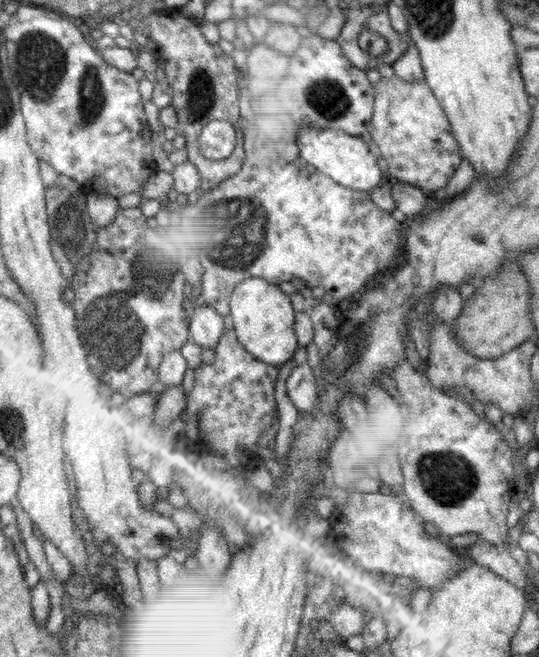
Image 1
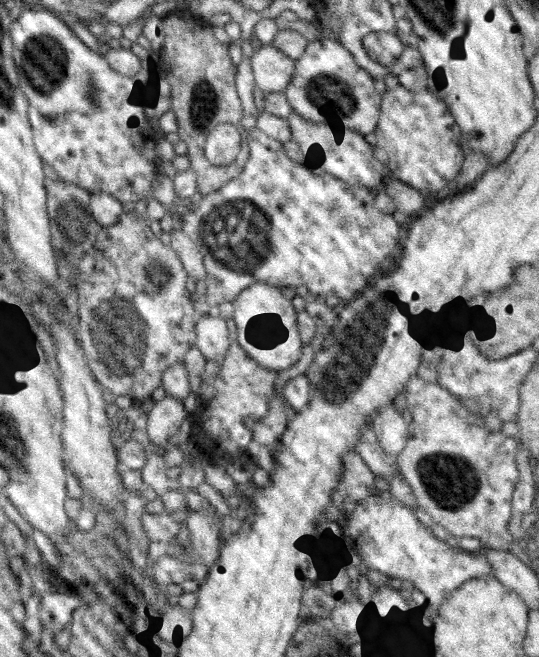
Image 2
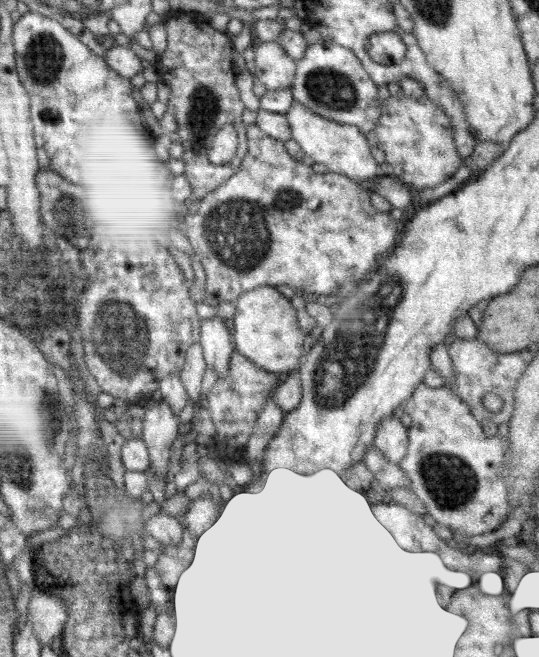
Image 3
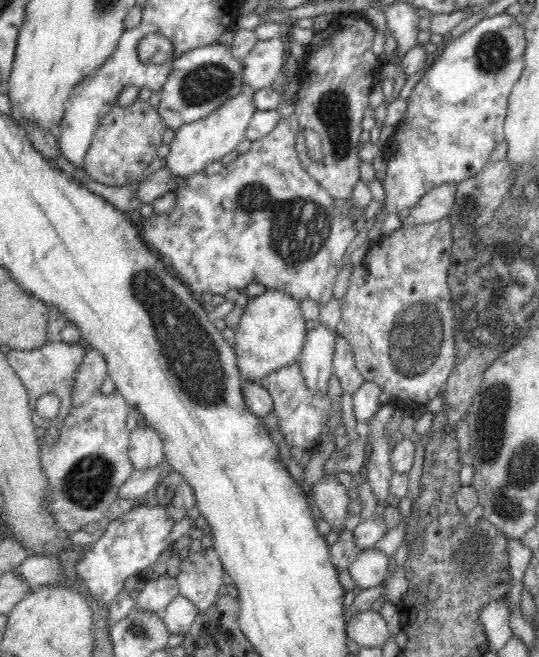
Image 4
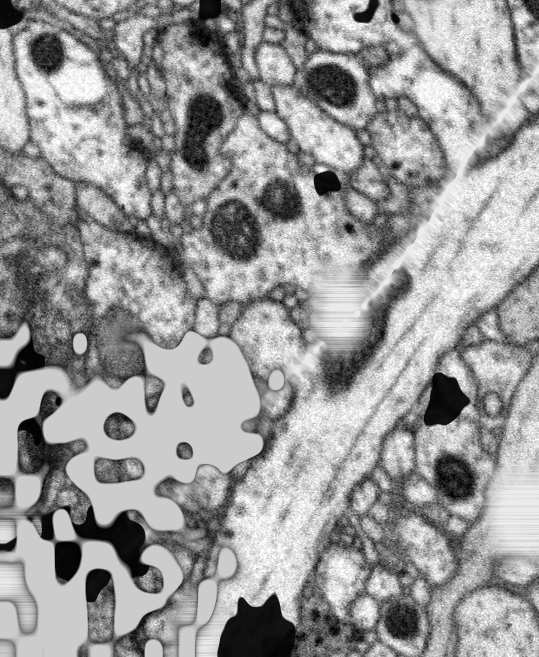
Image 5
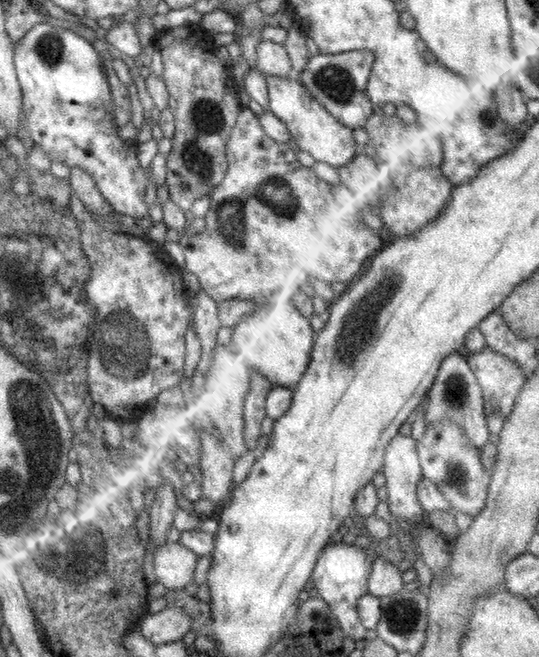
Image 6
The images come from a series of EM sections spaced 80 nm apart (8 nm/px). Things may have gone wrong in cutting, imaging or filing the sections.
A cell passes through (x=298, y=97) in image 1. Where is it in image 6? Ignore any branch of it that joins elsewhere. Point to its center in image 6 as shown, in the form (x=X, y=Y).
(x=340, y=82)

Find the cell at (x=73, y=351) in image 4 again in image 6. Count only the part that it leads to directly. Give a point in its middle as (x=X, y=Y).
(x=499, y=379)

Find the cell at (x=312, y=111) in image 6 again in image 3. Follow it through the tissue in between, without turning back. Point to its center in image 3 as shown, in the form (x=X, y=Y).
(x=342, y=148)

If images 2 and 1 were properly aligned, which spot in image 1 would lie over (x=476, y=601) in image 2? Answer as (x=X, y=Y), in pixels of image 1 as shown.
(x=471, y=598)

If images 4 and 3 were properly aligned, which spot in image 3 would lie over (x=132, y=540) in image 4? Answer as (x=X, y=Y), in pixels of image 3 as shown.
(x=406, y=540)

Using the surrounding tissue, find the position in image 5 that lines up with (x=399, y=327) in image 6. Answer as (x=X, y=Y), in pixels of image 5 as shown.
(x=398, y=327)

